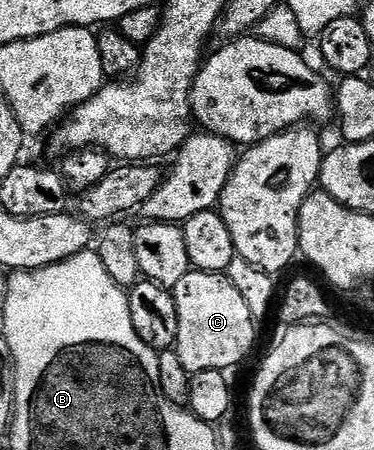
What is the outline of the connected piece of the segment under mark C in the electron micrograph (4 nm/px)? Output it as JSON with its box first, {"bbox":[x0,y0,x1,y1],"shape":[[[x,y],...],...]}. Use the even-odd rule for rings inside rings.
{"bbox":[172,270,256,373],"shape":[[[192,270],[172,289],[176,318],[180,318],[176,351],[184,370],[190,373],[231,370],[254,348],[256,321],[248,310],[240,290],[225,275]]]}

